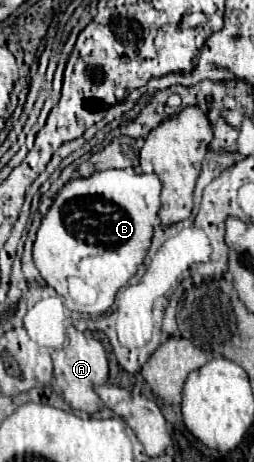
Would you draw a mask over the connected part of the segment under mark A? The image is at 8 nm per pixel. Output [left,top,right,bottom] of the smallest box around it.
[53,326,109,414]

